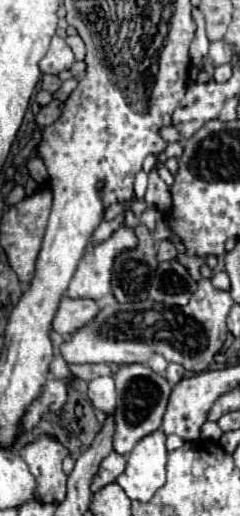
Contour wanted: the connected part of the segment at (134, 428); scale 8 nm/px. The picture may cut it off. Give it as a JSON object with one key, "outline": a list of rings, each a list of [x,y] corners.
{"outline":[[[127,364],[127,366],[121,366],[119,372],[115,374],[115,386],[117,386],[117,410],[115,410],[117,430],[113,436],[113,450],[121,456],[129,456],[131,448],[141,438],[145,438],[147,434],[155,432],[161,426],[171,384],[163,376],[155,374],[149,366]]]}

